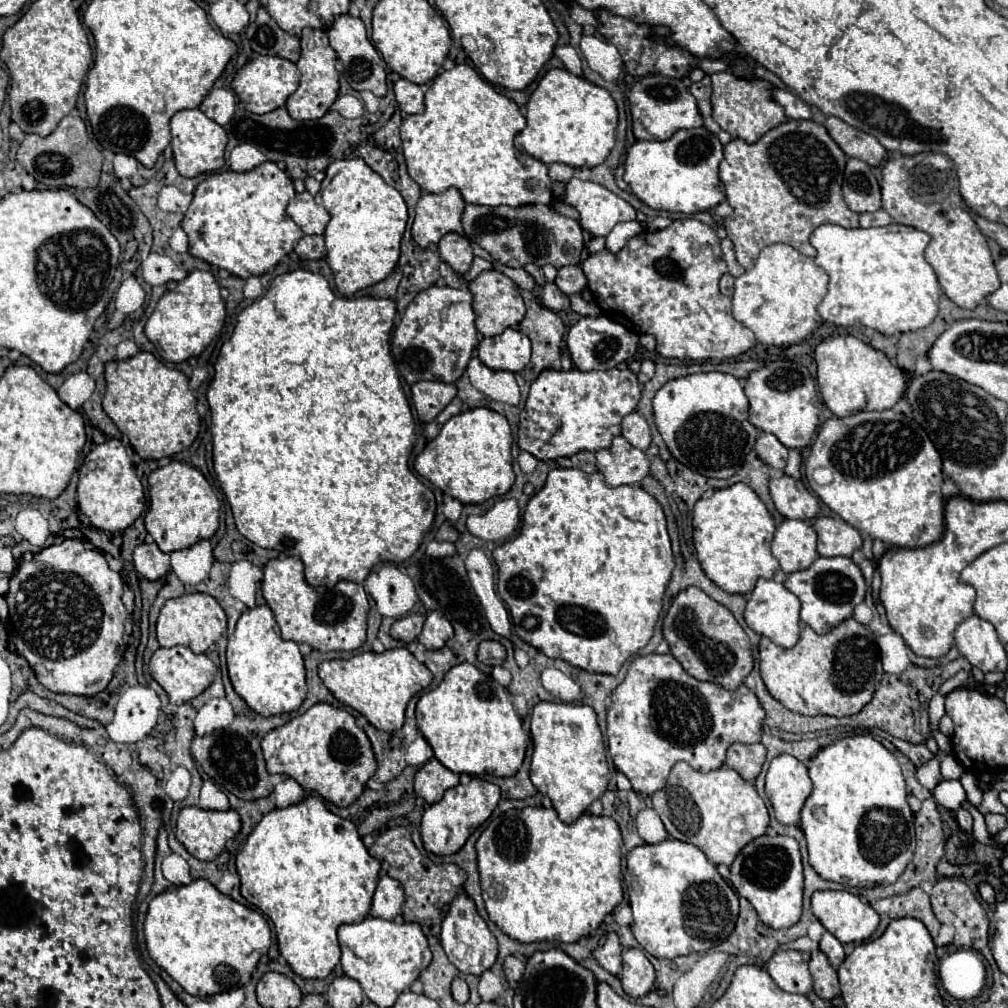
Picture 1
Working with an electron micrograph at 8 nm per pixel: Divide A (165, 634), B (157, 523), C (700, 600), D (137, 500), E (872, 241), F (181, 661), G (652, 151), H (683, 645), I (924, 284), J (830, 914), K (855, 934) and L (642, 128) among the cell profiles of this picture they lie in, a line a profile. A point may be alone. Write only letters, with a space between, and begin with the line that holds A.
A
B
C H
D
E I
F
G
J K
L

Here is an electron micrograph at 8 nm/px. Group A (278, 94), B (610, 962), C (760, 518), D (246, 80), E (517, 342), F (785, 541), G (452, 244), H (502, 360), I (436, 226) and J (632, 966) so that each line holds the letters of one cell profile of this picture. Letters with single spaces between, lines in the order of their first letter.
A D
B
C
E H
F
G
I
J

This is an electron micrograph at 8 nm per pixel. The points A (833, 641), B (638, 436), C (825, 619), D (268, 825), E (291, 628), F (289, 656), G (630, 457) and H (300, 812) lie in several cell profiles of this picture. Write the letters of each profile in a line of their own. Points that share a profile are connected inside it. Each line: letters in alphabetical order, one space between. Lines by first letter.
A
B
C
D H
E
F
G

